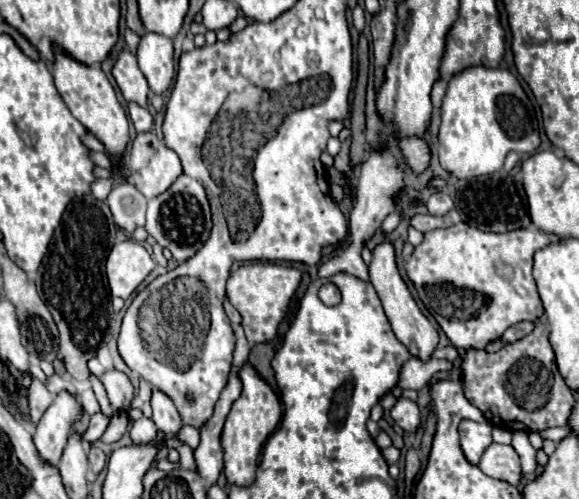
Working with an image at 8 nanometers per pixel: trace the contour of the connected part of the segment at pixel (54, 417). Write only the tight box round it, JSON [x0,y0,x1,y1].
[34,391,84,465]

